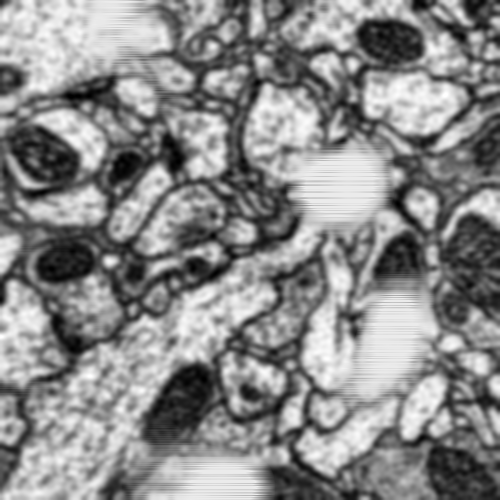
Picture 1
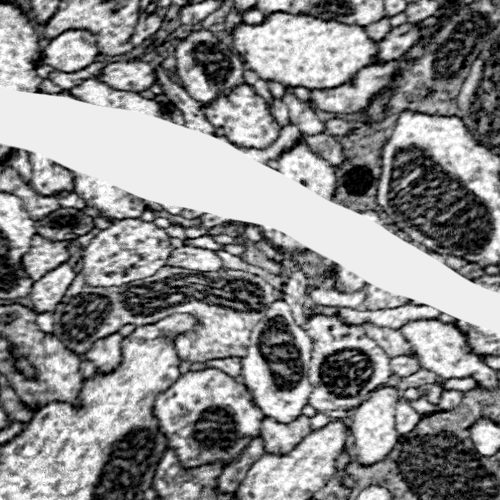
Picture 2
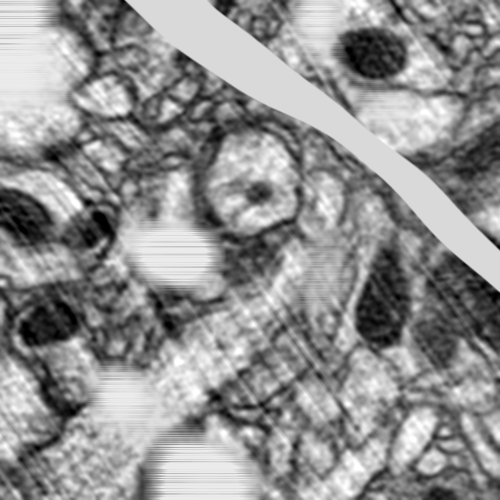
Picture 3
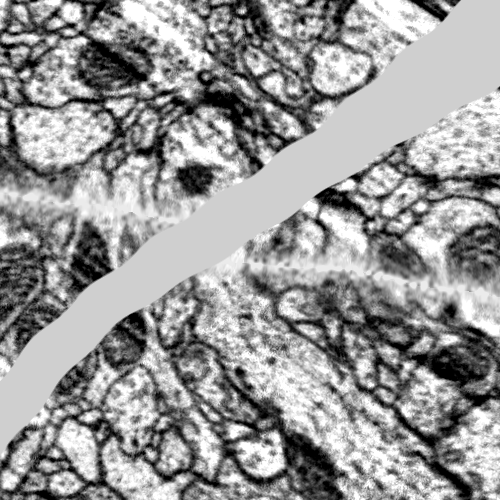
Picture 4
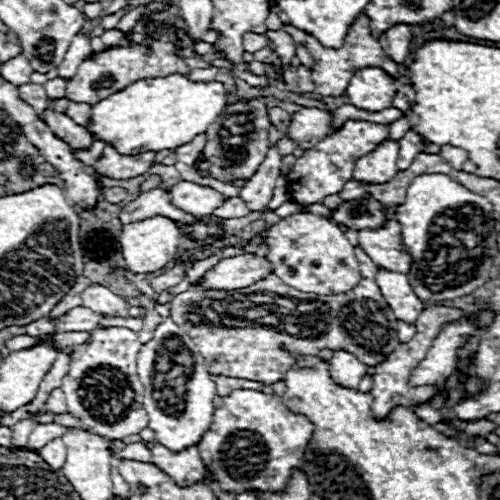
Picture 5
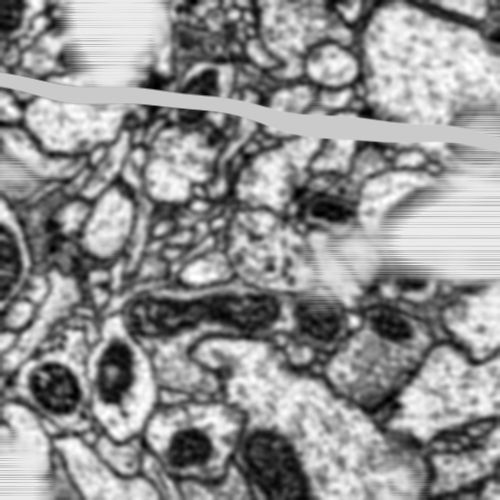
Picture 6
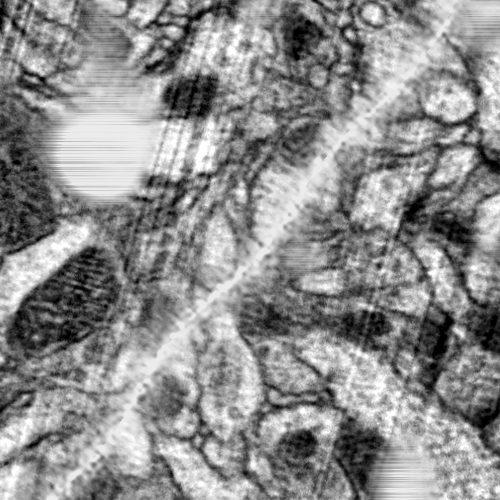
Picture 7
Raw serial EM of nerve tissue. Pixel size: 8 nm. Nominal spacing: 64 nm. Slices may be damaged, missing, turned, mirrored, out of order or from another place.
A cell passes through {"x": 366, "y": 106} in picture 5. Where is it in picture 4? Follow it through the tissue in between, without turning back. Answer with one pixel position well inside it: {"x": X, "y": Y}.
{"x": 333, "y": 68}

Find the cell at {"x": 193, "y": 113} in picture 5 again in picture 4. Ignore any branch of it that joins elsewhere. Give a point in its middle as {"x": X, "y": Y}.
{"x": 53, "y": 140}

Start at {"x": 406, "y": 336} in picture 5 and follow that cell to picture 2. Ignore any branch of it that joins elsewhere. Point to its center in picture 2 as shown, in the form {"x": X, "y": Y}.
{"x": 44, "y": 321}

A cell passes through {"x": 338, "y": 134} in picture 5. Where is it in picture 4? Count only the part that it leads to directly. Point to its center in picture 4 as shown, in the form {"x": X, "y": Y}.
{"x": 309, "y": 239}

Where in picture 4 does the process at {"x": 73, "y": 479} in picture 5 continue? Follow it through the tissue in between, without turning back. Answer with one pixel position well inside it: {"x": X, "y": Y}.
{"x": 79, "y": 441}

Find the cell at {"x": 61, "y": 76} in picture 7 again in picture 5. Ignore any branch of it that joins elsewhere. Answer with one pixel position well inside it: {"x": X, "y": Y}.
{"x": 18, "y": 72}

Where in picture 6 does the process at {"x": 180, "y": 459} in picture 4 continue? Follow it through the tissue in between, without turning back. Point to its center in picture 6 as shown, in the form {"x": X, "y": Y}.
{"x": 125, "y": 459}

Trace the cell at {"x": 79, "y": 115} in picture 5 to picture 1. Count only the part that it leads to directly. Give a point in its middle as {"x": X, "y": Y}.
{"x": 472, "y": 76}

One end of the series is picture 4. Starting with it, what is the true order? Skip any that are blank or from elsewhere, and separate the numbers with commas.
4, 3, 1, 7, 6, 2, 5

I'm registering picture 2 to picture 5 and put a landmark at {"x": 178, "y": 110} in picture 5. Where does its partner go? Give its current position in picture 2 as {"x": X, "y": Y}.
{"x": 272, "y": 45}

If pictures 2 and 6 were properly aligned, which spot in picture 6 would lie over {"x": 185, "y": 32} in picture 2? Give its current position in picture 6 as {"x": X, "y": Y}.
{"x": 220, "y": 63}

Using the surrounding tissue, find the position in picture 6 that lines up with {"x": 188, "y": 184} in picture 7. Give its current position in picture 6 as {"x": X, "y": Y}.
{"x": 86, "y": 156}

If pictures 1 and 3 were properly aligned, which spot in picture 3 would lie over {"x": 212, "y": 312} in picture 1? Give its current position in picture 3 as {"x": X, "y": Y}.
{"x": 189, "y": 374}

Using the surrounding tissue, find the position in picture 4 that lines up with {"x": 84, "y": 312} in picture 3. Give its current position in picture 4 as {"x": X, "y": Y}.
{"x": 425, "y": 352}

